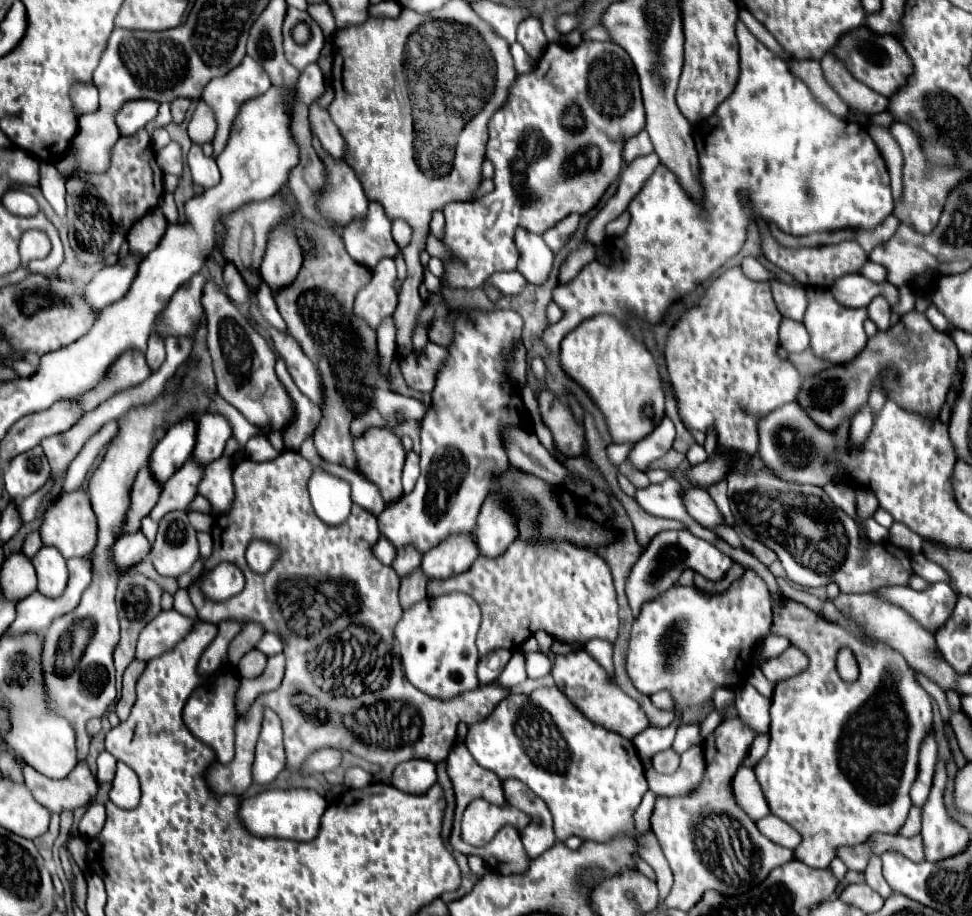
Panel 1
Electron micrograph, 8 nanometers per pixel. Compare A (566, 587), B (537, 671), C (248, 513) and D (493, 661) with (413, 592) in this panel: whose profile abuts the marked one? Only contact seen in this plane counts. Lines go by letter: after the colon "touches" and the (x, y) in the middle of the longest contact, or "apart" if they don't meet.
A: touches (425, 588)
B: apart
C: touches (398, 595)
D: apart

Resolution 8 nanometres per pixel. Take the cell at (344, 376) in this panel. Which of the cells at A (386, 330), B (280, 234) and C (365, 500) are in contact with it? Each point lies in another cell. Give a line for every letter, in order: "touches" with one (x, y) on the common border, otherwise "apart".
A: touches (378, 354)
B: touches (293, 281)
C: touches (338, 464)

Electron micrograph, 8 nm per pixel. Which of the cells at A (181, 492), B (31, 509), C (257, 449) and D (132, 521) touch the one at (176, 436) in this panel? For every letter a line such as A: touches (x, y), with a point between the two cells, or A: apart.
A: touches (177, 469)
B: apart
C: apart
D: touches (153, 474)

